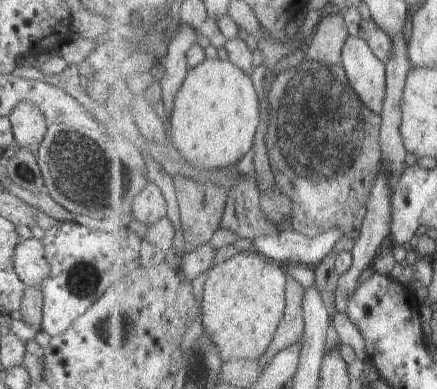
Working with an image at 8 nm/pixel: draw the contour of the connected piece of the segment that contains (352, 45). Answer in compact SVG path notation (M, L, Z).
M352 36L344 52L343 65L369 108L384 114L388 100L388 63L377 56L367 39Z

